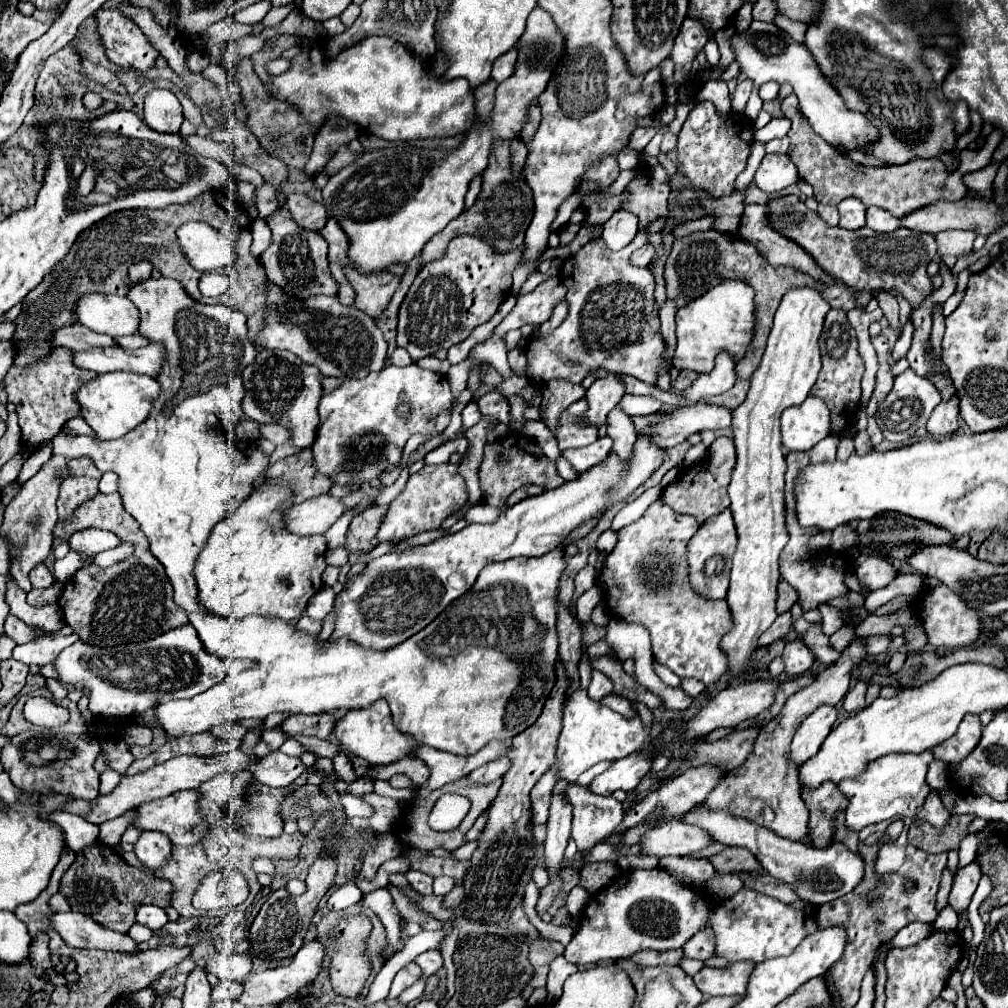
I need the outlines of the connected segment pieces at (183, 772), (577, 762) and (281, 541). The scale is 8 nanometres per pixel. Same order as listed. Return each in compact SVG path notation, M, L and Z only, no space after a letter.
M216 755L216 757L208 757L208 759L202 759L202 757L174 757L162 765L156 765L148 771L142 771L134 777L122 777L122 781L116 785L116 789L108 795L98 795L94 801L92 801L92 811L88 815L84 815L86 821L94 823L94 825L102 825L110 819L116 819L120 817L122 813L126 813L128 809L132 807L138 807L142 803L148 803L152 799L160 799L160 797L166 797L166 795L172 795L176 791L184 791L184 789L196 789L200 783L212 779L214 775L218 773L224 773L228 769L228 759L230 755Z
M586 689L574 691L574 695L570 695L564 705L562 733L558 739L556 763L554 763L554 767L558 767L558 777L576 781L578 775L590 769L592 765L600 761L618 761L628 757L630 753L648 753L650 759L656 757L650 727L646 727L638 715L624 717L604 707L600 701L592 701Z
M264 485L232 517L214 525L192 571L198 585L198 603L208 613L226 619L264 615L298 621L302 617L308 599L324 585L326 539L324 535L298 537L284 531L282 515L292 505L290 499L288 485Z

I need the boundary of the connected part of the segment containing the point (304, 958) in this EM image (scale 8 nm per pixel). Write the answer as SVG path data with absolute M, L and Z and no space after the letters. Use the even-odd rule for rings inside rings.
M310 941L308 945L304 945L292 959L292 963L288 966L276 967L276 969L266 969L266 971L258 971L252 973L246 983L244 983L244 991L238 997L238 1001L242 1005L268 1005L268 1003L282 1003L290 997L294 997L302 987L306 987L308 983L312 983L316 979L316 975L322 969L322 955L324 955L324 945L320 941Z

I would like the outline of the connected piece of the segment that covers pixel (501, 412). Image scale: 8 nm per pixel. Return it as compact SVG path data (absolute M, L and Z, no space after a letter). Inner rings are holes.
M490 391L490 393L482 395L482 397L478 399L478 409L480 409L482 415L490 415L490 417L496 417L496 419L500 419L502 423L506 423L508 426L508 434L513 433L511 432L509 420L510 405L508 405L508 401L504 399L502 393Z

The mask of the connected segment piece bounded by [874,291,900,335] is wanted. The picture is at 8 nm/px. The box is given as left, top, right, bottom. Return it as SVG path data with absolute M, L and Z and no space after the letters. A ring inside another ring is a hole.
M874 293L874 297L880 301L880 309L884 311L886 319L890 321L890 327L894 329L896 335L900 335L900 319L898 319L898 301L890 293Z

